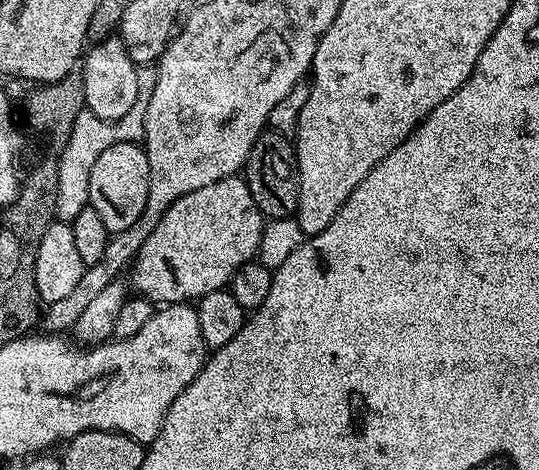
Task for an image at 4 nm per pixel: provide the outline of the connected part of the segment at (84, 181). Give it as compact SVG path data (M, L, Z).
M137 104L118 120L102 120L94 116L87 108L74 120L74 128L70 128L70 140L66 140L66 148L60 154L58 172L58 200L56 201L56 217L61 222L72 223L74 216L88 207L88 177L90 168L94 168L94 160L98 160L101 152L106 152L110 144L119 142L139 143L144 136L144 107Z

